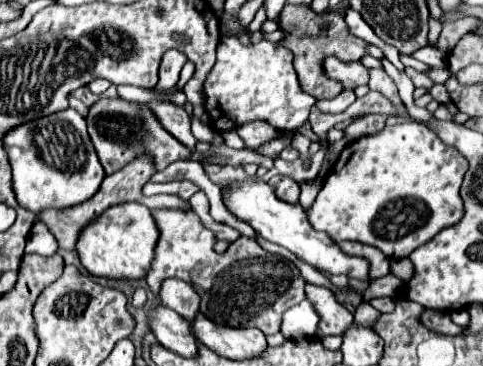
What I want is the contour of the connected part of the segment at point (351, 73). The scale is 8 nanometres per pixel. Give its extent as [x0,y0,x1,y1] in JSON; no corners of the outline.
[325,57,369,89]

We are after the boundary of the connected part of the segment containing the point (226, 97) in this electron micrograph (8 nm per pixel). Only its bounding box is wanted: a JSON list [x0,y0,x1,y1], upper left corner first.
[203,37,315,133]

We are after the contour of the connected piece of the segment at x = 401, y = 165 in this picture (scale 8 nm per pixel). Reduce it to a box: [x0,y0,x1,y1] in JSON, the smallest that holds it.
[305,121,467,259]

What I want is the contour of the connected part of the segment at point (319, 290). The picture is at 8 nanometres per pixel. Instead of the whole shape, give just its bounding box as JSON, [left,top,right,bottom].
[305,283,351,339]

